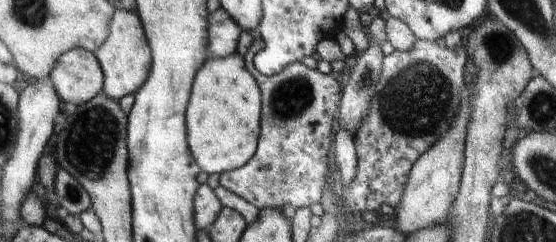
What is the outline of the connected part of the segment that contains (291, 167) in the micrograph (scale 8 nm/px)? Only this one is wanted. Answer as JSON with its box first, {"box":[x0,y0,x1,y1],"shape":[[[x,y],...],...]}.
{"box":[220,34,339,209],"shape":[[[256,34],[249,50],[245,53],[247,58],[246,66],[251,66],[251,74],[254,78],[259,78],[259,86],[263,86],[262,113],[263,113],[263,142],[258,142],[259,154],[254,154],[255,158],[243,165],[240,169],[235,169],[220,174],[220,185],[255,208],[266,209],[267,207],[283,207],[287,202],[299,207],[310,208],[313,204],[322,201],[323,185],[327,184],[329,178],[329,148],[332,148],[331,126],[337,114],[337,102],[339,100],[339,84],[329,76],[321,74],[319,69],[307,68],[305,64],[294,63],[286,66],[277,74],[267,76],[258,70],[254,65],[254,58],[265,48],[264,40]]]}

